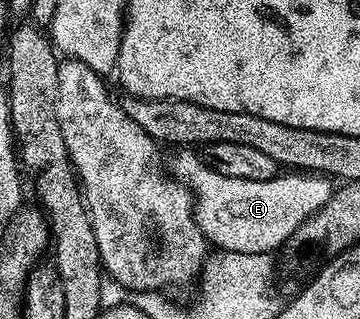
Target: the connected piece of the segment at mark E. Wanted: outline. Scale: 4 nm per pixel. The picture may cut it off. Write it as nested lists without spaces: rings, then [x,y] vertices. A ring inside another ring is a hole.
[[[179,148],[174,152],[170,173],[176,182],[183,183],[195,200],[195,222],[212,247],[223,252],[242,254],[271,254],[278,246],[289,242],[295,230],[313,212],[327,203],[333,193],[330,177],[322,173],[280,172],[269,180],[237,180],[233,176],[221,176],[207,165],[191,148]]]

